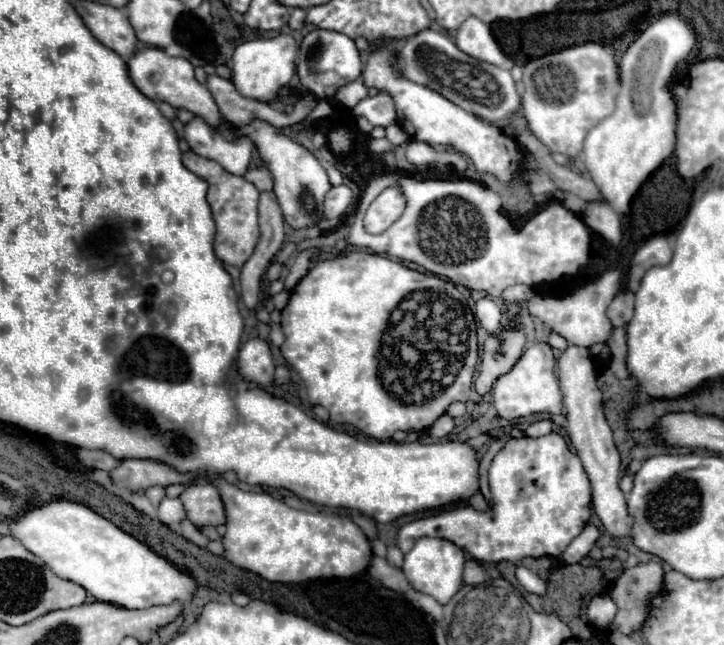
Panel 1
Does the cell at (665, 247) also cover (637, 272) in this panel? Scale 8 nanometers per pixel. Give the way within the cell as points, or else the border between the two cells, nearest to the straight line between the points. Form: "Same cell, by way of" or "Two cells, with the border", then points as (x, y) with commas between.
Same cell, by way of (656, 246)

